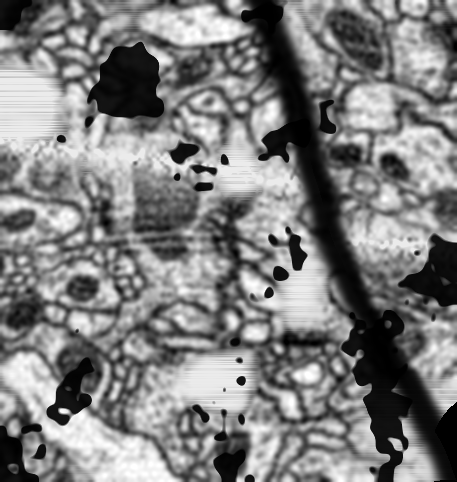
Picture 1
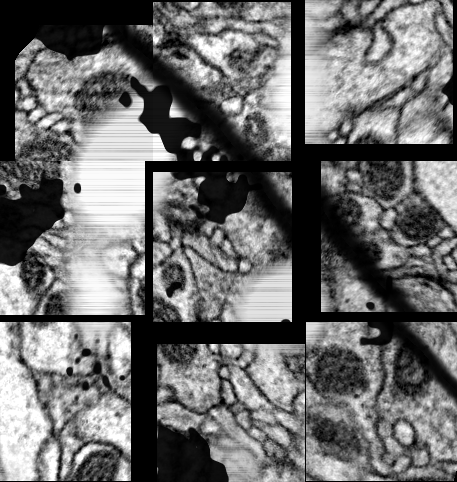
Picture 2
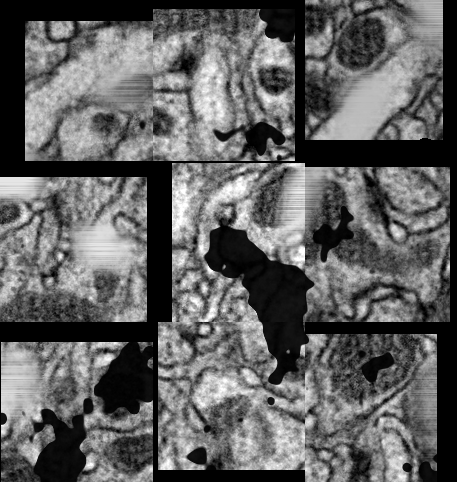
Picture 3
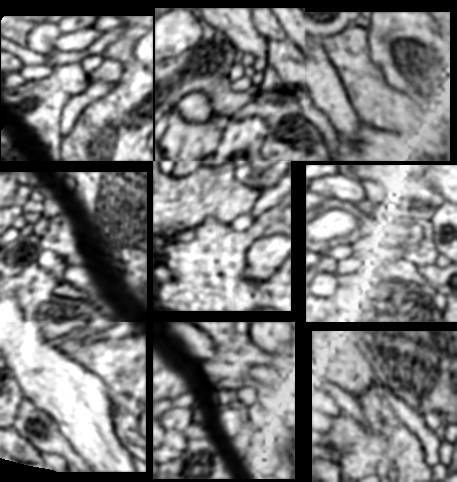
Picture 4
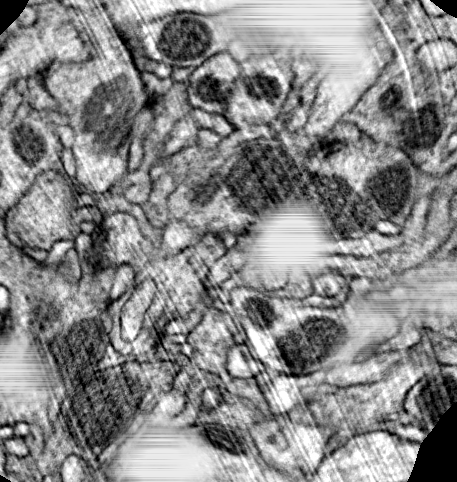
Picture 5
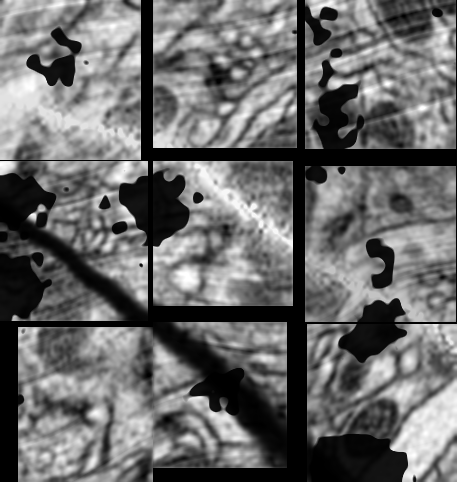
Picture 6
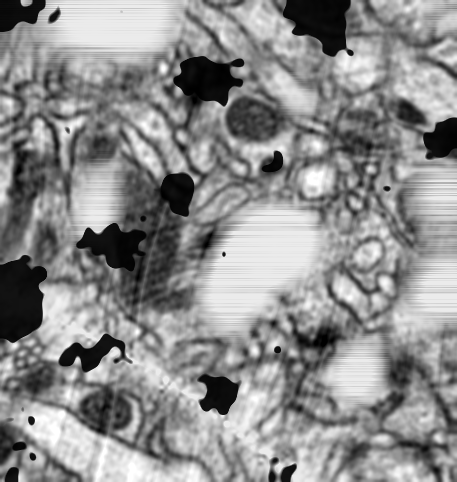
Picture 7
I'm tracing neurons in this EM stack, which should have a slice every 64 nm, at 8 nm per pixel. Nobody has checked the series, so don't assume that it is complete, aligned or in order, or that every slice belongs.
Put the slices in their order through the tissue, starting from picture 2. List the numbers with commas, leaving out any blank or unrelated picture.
2, 3, 5, 6, 7, 1, 4

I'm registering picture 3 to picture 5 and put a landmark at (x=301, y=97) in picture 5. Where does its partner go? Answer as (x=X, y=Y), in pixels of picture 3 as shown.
(x=242, y=89)

